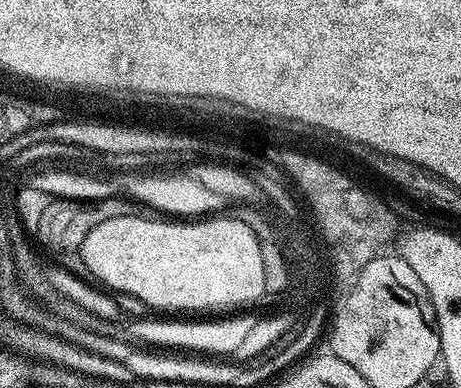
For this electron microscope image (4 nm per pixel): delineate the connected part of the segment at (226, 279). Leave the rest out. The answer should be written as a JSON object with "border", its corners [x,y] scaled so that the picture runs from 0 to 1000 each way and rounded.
{"border":[[[286,552],[284,557],[223,567],[223,577],[197,588],[197,598],[189,598],[189,608],[176,629],[176,668],[195,686],[204,719],[221,740],[239,737],[245,747],[265,747],[267,755],[282,758],[284,765],[299,768],[302,776],[317,778],[323,789],[343,789],[349,799],[479,799],[486,789],[531,789],[538,778],[549,778],[557,765],[577,755],[579,706],[570,696],[570,649],[564,621],[521,559],[462,557],[451,567],[349,567],[358,572],[338,572],[332,562],[306,559]]]}

